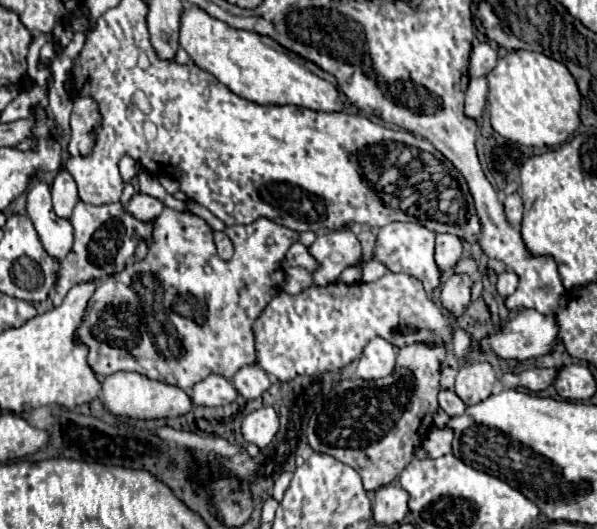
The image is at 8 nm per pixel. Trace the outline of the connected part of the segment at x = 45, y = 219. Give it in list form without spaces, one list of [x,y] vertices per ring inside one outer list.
[[[36,172],[36,174],[30,178],[32,184],[30,184],[30,188],[28,188],[28,202],[26,202],[28,216],[30,216],[34,228],[36,228],[38,236],[40,236],[40,242],[42,242],[44,250],[46,250],[52,258],[64,260],[66,254],[72,250],[72,226],[70,226],[70,222],[66,222],[66,220],[62,220],[62,218],[58,218],[58,216],[54,214],[54,210],[52,210],[50,186],[48,186],[46,182],[42,182],[40,176],[42,176],[42,174]]]

